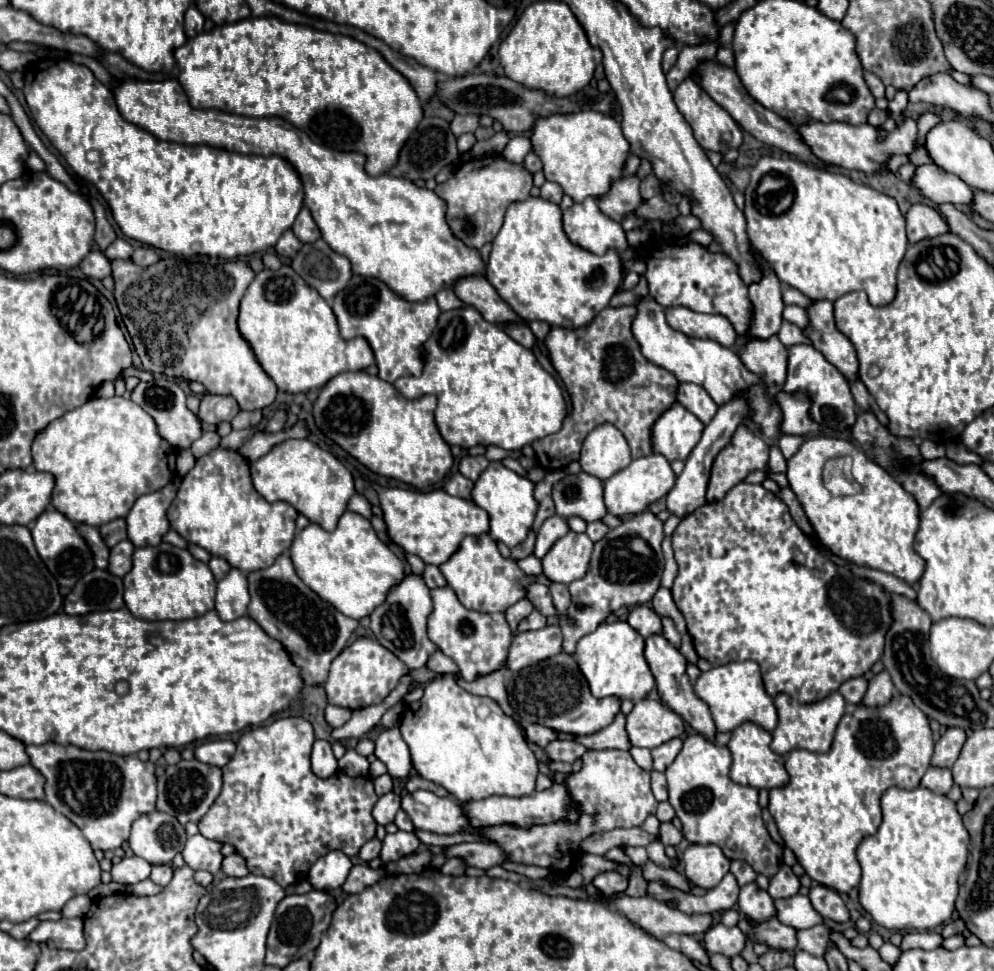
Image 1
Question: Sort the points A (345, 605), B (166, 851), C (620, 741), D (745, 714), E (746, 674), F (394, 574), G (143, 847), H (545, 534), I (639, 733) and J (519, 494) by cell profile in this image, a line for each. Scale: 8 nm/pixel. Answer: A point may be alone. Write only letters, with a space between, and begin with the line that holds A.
A F
B G
C
D E
H
I
J

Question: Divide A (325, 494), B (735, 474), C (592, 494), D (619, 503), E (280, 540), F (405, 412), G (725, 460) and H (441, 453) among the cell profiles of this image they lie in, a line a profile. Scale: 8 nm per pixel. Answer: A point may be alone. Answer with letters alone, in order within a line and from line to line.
A
B G
C
D
E
F H

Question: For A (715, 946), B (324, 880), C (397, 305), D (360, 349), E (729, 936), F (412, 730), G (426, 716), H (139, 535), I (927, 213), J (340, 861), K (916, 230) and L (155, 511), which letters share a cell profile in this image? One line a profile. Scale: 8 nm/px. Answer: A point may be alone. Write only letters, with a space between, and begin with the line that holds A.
A E
B J
C
D
F G
H L
I K

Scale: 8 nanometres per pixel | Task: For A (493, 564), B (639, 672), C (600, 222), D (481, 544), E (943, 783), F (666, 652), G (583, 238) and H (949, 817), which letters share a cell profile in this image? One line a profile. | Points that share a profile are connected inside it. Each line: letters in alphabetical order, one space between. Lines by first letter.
A D
B
C G
E
F
H

